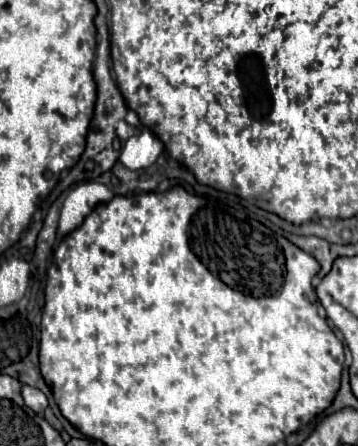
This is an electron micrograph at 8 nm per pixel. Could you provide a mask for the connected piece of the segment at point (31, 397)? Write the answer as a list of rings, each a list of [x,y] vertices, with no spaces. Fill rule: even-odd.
[[[24,385],[24,387],[22,387],[22,395],[24,395],[24,403],[26,403],[34,413],[42,413],[42,411],[48,407],[46,395],[44,395],[40,389],[36,389],[36,387]]]

